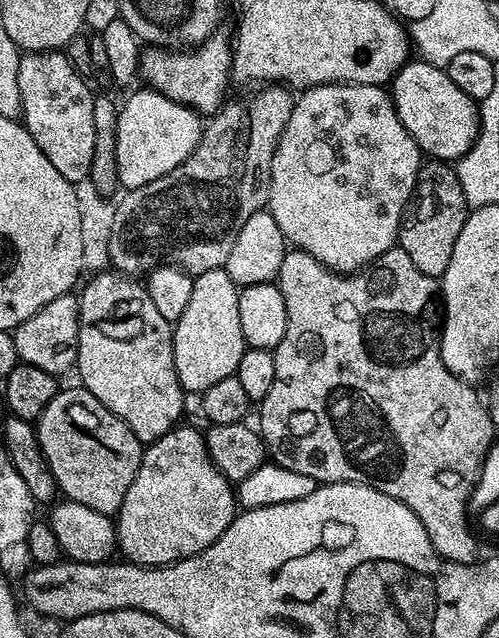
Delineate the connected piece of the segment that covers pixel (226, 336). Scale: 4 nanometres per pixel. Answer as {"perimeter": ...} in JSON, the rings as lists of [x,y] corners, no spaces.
{"perimeter":[[[226,268],[198,274],[181,319],[173,325],[173,355],[181,387],[188,394],[202,395],[213,383],[234,377],[244,351],[239,310],[240,286],[229,279]]]}

